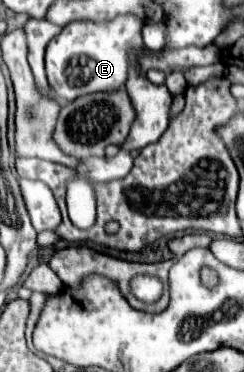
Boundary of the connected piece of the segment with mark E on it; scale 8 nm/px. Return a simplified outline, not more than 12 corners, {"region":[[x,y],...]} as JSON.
{"region":[[137,16],[71,22],[45,52],[63,102],[117,90]]}

